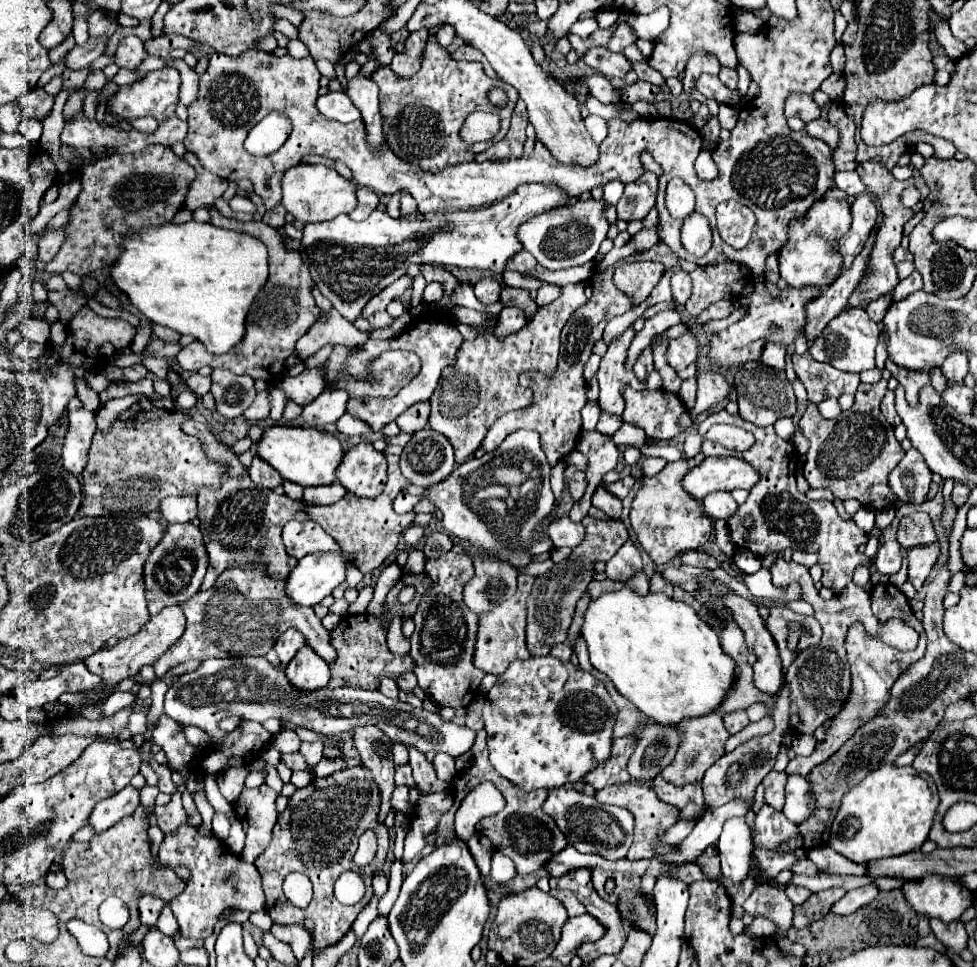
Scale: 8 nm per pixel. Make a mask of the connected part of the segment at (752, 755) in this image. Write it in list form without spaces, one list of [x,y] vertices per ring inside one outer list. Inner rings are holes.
[[[784,684],[782,690],[780,690],[780,696],[778,696],[778,704],[776,704],[776,710],[774,710],[774,716],[776,716],[776,726],[770,734],[766,736],[756,736],[748,742],[744,742],[742,746],[738,746],[734,752],[728,752],[724,754],[712,770],[706,770],[704,778],[702,778],[702,788],[706,786],[706,804],[710,808],[718,808],[726,802],[732,802],[732,800],[744,800],[748,802],[748,812],[746,812],[746,822],[750,828],[754,828],[754,810],[752,810],[752,804],[754,804],[754,790],[756,786],[764,780],[764,776],[774,768],[774,760],[780,752],[780,746],[782,746],[782,734],[790,728],[788,724],[788,708],[790,708],[790,692],[788,692],[788,686]]]

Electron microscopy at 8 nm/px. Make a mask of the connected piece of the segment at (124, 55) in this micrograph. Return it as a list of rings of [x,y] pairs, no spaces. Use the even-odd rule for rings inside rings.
[[[126,36],[118,42],[118,50],[114,56],[114,62],[120,68],[136,68],[144,58],[146,58],[146,50],[144,44],[138,36]]]

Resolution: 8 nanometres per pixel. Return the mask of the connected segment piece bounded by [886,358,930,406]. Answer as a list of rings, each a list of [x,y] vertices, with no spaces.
[[[886,360],[886,370],[904,386],[906,390],[906,400],[916,406],[918,404],[918,394],[924,386],[930,384],[930,376],[926,372],[912,372],[912,370],[906,370],[906,368],[898,368],[894,360]]]

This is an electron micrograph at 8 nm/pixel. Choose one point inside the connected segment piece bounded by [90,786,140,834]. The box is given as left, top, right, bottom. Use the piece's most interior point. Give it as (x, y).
(109, 812)

